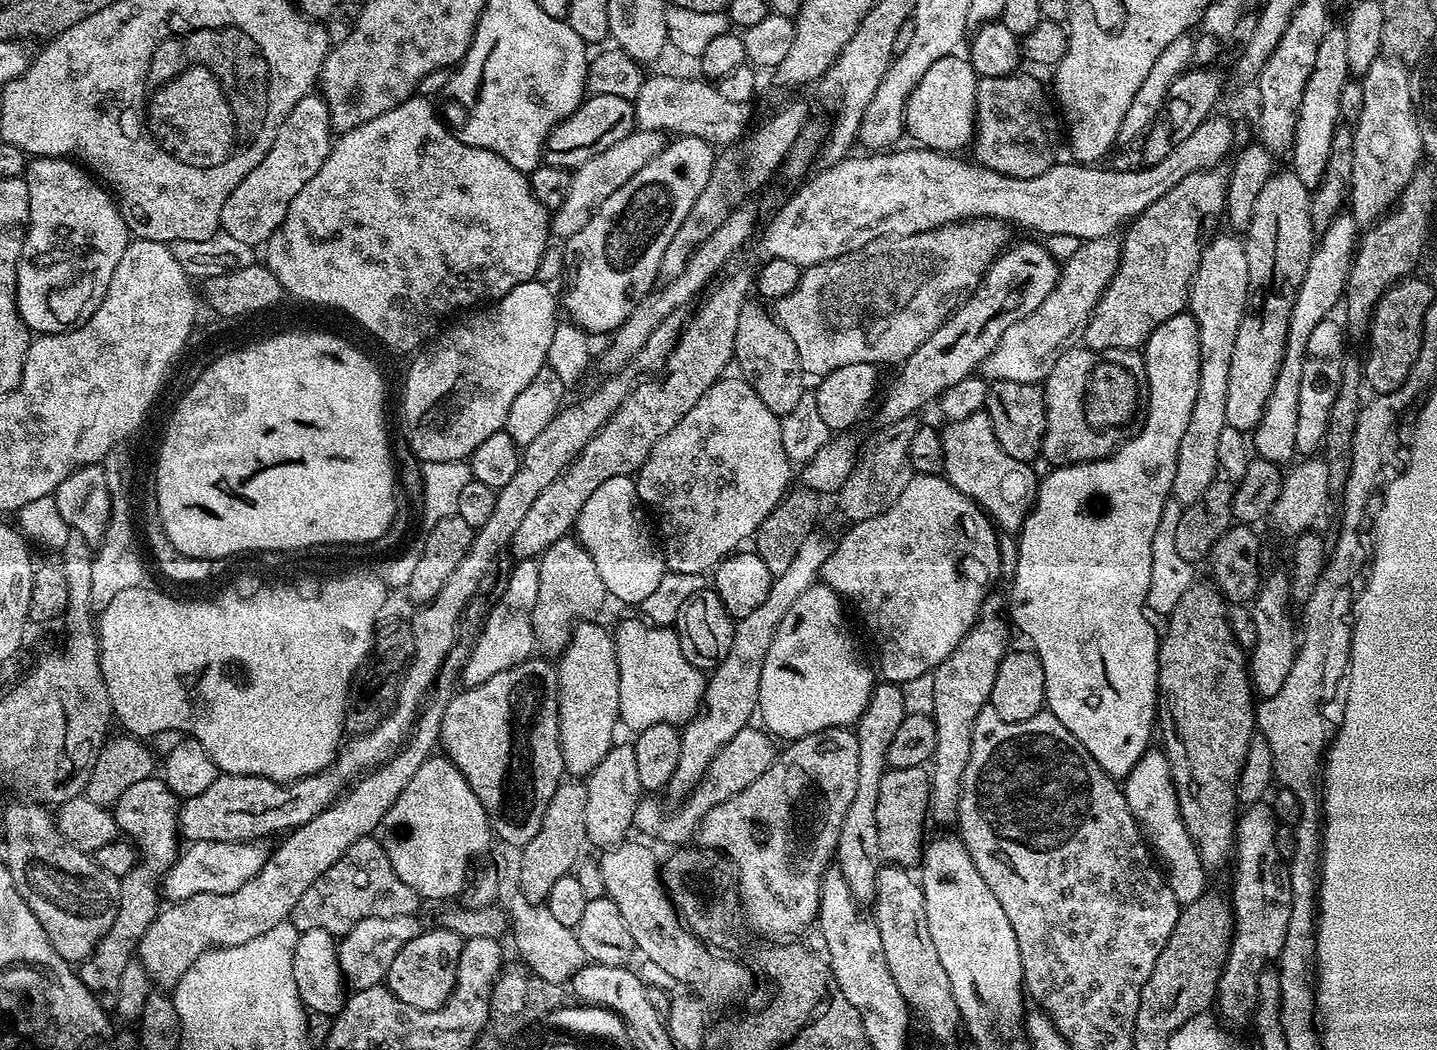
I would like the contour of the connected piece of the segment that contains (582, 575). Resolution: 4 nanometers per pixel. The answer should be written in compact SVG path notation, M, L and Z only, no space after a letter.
M571 535L554 542L539 557L538 602L534 604L532 629L539 651L559 654L568 645L572 629L585 615L584 608L596 608L606 600L602 578L594 566L594 558L580 541Z

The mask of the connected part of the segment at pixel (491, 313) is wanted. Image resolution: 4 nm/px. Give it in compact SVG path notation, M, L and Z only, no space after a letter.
M542 280L522 282L522 286L514 286L514 290L500 300L469 311L465 320L458 321L444 333L441 331L409 366L408 377L404 380L404 436L417 461L467 461L476 447L507 425L514 398L518 398L518 394L534 382L534 374L546 366L550 342L558 323L557 293L555 296Z

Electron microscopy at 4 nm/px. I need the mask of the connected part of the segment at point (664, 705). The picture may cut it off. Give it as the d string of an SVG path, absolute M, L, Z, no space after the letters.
M624 620L614 628L620 724L632 728L633 733L646 730L646 726L659 724L683 726L694 719L702 708L705 673L686 662L680 640L671 627L657 627L640 620Z

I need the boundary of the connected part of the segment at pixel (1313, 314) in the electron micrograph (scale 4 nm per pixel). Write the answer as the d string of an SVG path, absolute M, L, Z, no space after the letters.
M1350 214L1335 216L1313 247L1308 269L1300 283L1294 310L1290 314L1290 326L1286 334L1284 357L1280 363L1278 378L1274 382L1274 390L1270 390L1270 398L1266 402L1264 413L1260 415L1260 421L1256 423L1250 436L1250 444L1255 455L1272 460L1276 465L1287 465L1297 455L1294 437L1298 427L1298 390L1302 386L1302 362L1306 354L1306 342L1310 342L1314 326L1329 319L1335 313L1332 311L1343 301L1348 271L1358 243L1356 231L1358 225L1353 216Z

